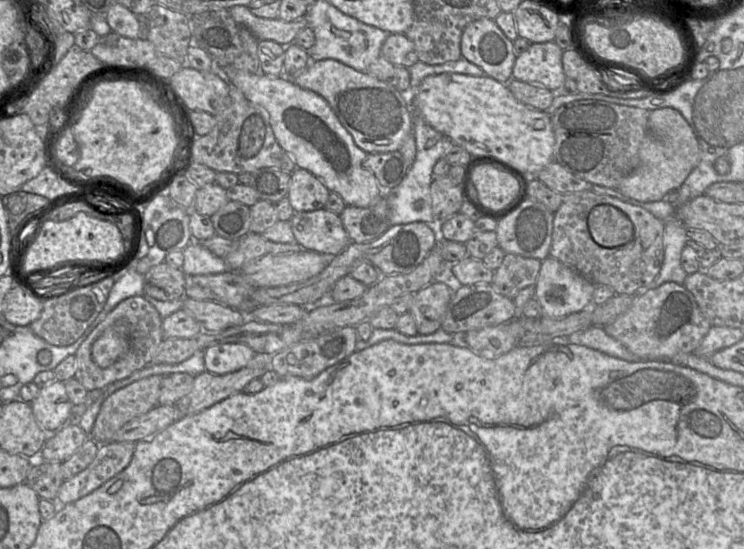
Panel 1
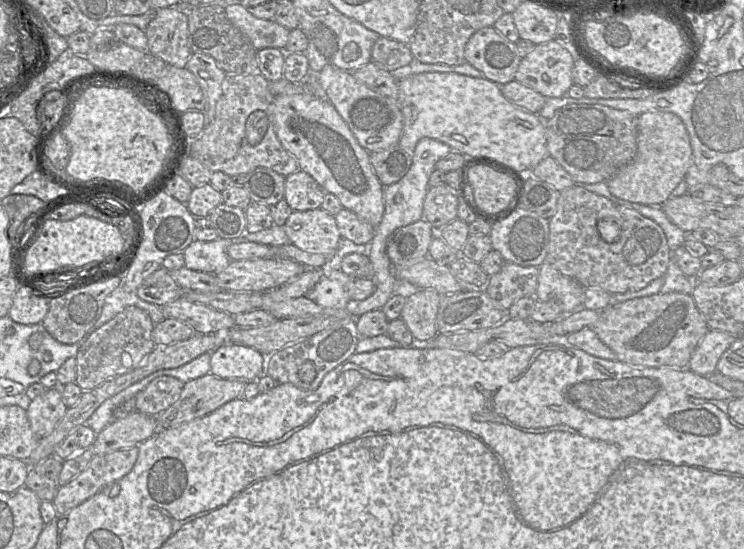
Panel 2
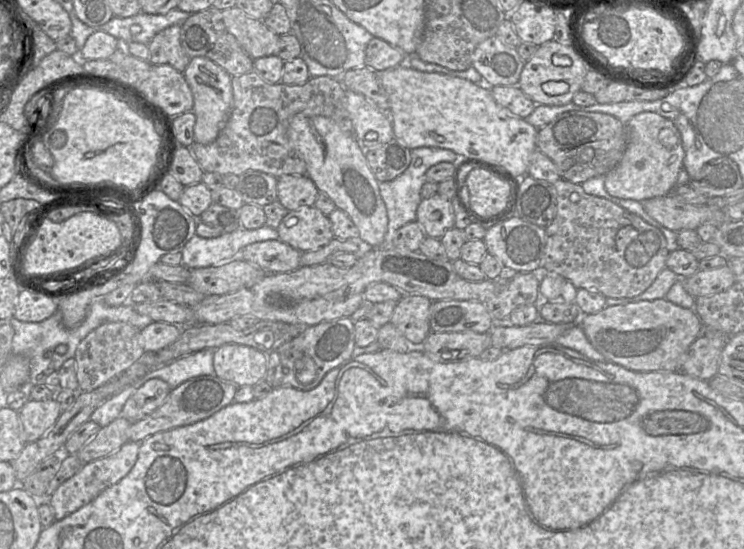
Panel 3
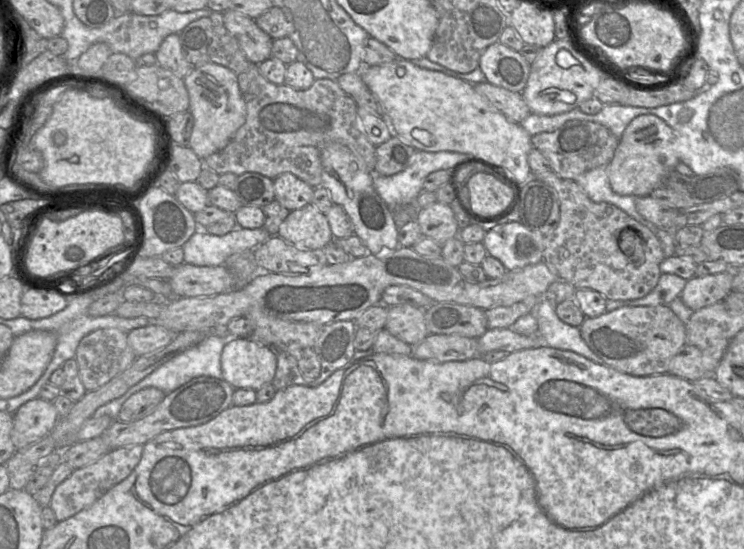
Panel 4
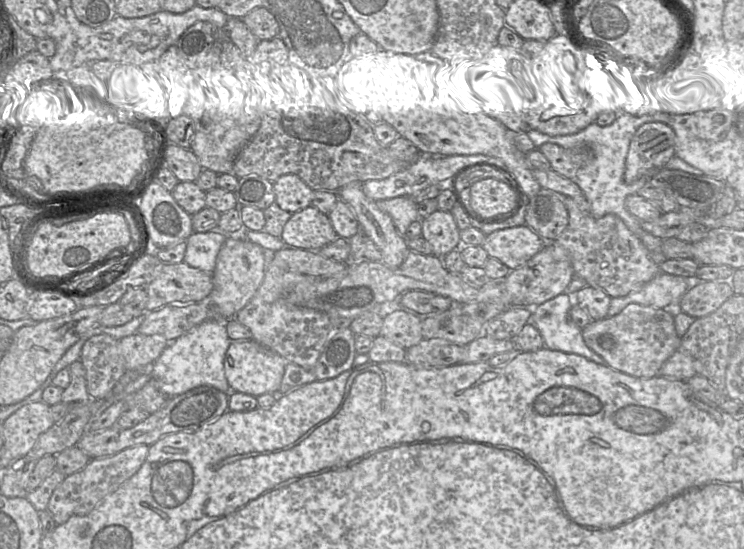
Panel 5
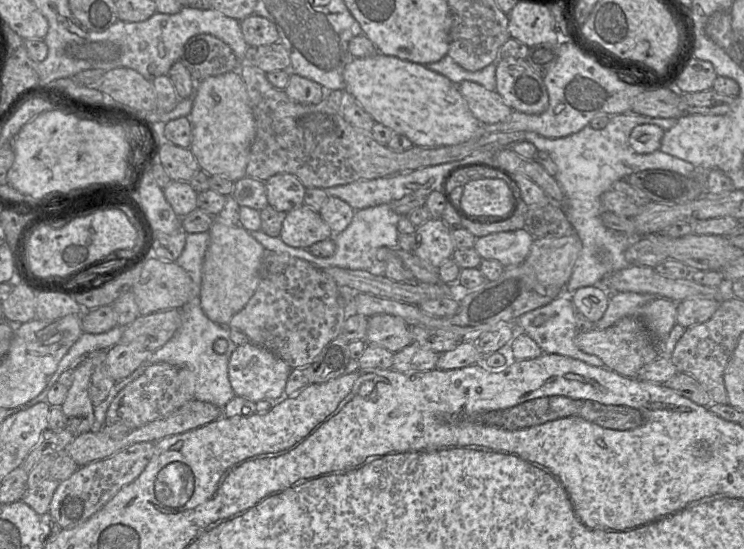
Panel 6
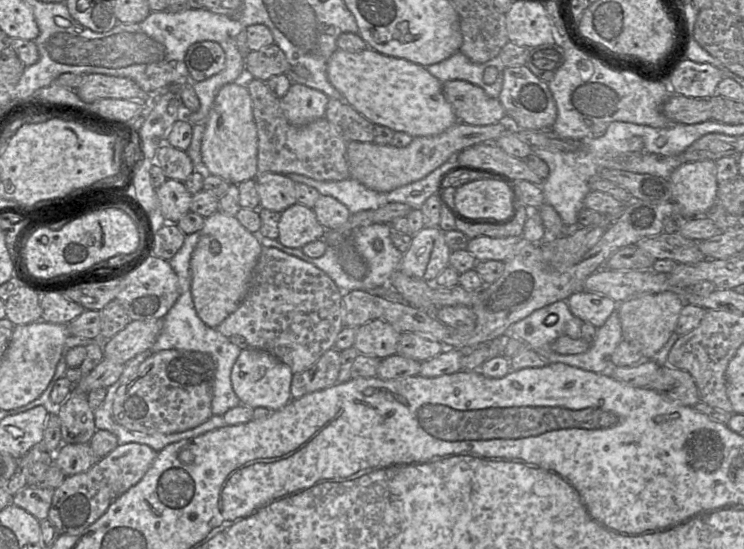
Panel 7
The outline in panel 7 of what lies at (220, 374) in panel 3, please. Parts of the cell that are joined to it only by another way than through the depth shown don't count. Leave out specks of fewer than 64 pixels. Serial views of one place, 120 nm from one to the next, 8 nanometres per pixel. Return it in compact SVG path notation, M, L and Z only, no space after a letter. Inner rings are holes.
M254 348L242 350L231 371L232 388L242 405L272 411L284 408L291 401L292 377L293 372L288 365L268 352Z

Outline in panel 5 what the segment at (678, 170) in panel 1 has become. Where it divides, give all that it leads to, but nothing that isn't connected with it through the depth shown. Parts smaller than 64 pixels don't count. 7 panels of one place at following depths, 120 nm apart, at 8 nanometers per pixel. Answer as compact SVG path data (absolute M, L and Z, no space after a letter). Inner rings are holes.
M662 122L641 124L633 135L625 163L625 182L643 177L652 169L664 167L675 155L675 134Z

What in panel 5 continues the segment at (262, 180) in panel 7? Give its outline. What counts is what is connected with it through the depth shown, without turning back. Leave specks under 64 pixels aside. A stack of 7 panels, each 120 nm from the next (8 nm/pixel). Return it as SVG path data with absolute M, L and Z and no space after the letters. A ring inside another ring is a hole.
M282 175L272 184L275 202L282 210L293 214L311 205L313 190L297 175Z

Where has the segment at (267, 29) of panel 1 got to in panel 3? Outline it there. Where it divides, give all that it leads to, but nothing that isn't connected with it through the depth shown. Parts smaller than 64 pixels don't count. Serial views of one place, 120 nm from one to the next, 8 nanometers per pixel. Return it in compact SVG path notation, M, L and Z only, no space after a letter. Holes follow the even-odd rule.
M236 6L222 11L223 22L228 31L234 35L243 50L253 59L277 55L280 36L271 31L262 20L254 19Z

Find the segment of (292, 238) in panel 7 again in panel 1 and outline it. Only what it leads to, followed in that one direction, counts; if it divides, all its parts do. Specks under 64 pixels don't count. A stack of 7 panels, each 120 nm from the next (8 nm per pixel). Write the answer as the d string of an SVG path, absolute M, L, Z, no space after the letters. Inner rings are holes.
M326 208L295 212L289 221L303 250L336 256L351 242L340 216Z

